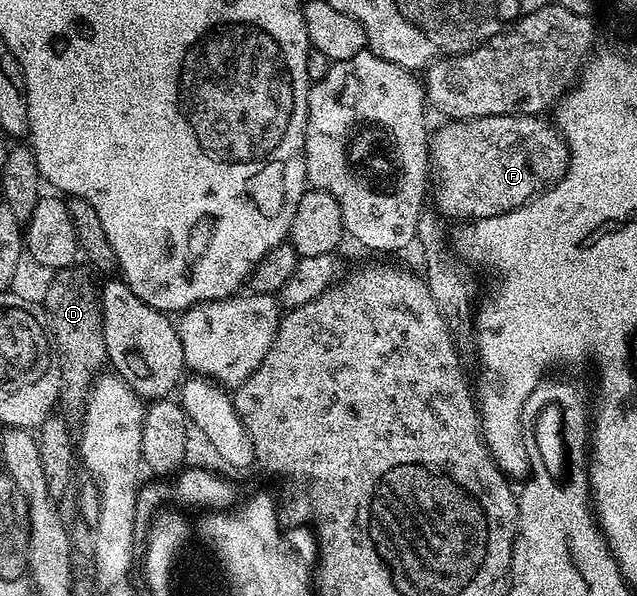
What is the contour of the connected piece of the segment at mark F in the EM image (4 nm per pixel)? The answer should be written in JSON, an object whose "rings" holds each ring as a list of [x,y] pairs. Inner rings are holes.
{"rings":[[[540,116],[535,117],[476,117],[468,121],[459,121],[456,119],[446,120],[445,125],[441,125],[437,130],[432,130],[428,138],[429,147],[429,167],[431,170],[431,197],[437,200],[436,212],[444,218],[448,217],[465,217],[461,219],[496,219],[499,215],[515,211],[519,207],[529,204],[534,197],[541,196],[542,193],[550,190],[553,186],[558,185],[565,178],[565,172],[569,170],[569,148],[567,143],[562,139],[560,131],[552,124],[549,125]],[[469,129],[473,129],[473,154],[469,157]]]}

